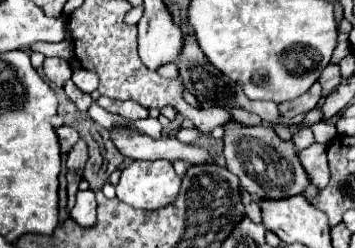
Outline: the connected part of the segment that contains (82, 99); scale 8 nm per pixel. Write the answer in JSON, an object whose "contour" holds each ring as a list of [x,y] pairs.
{"contour":[[[66,81],[66,83],[64,83],[64,91],[66,91],[66,95],[76,103],[76,107],[78,107],[82,113],[88,111],[88,107],[90,107],[90,103],[92,103],[92,97],[90,97],[88,93],[80,91],[72,81]]]}

